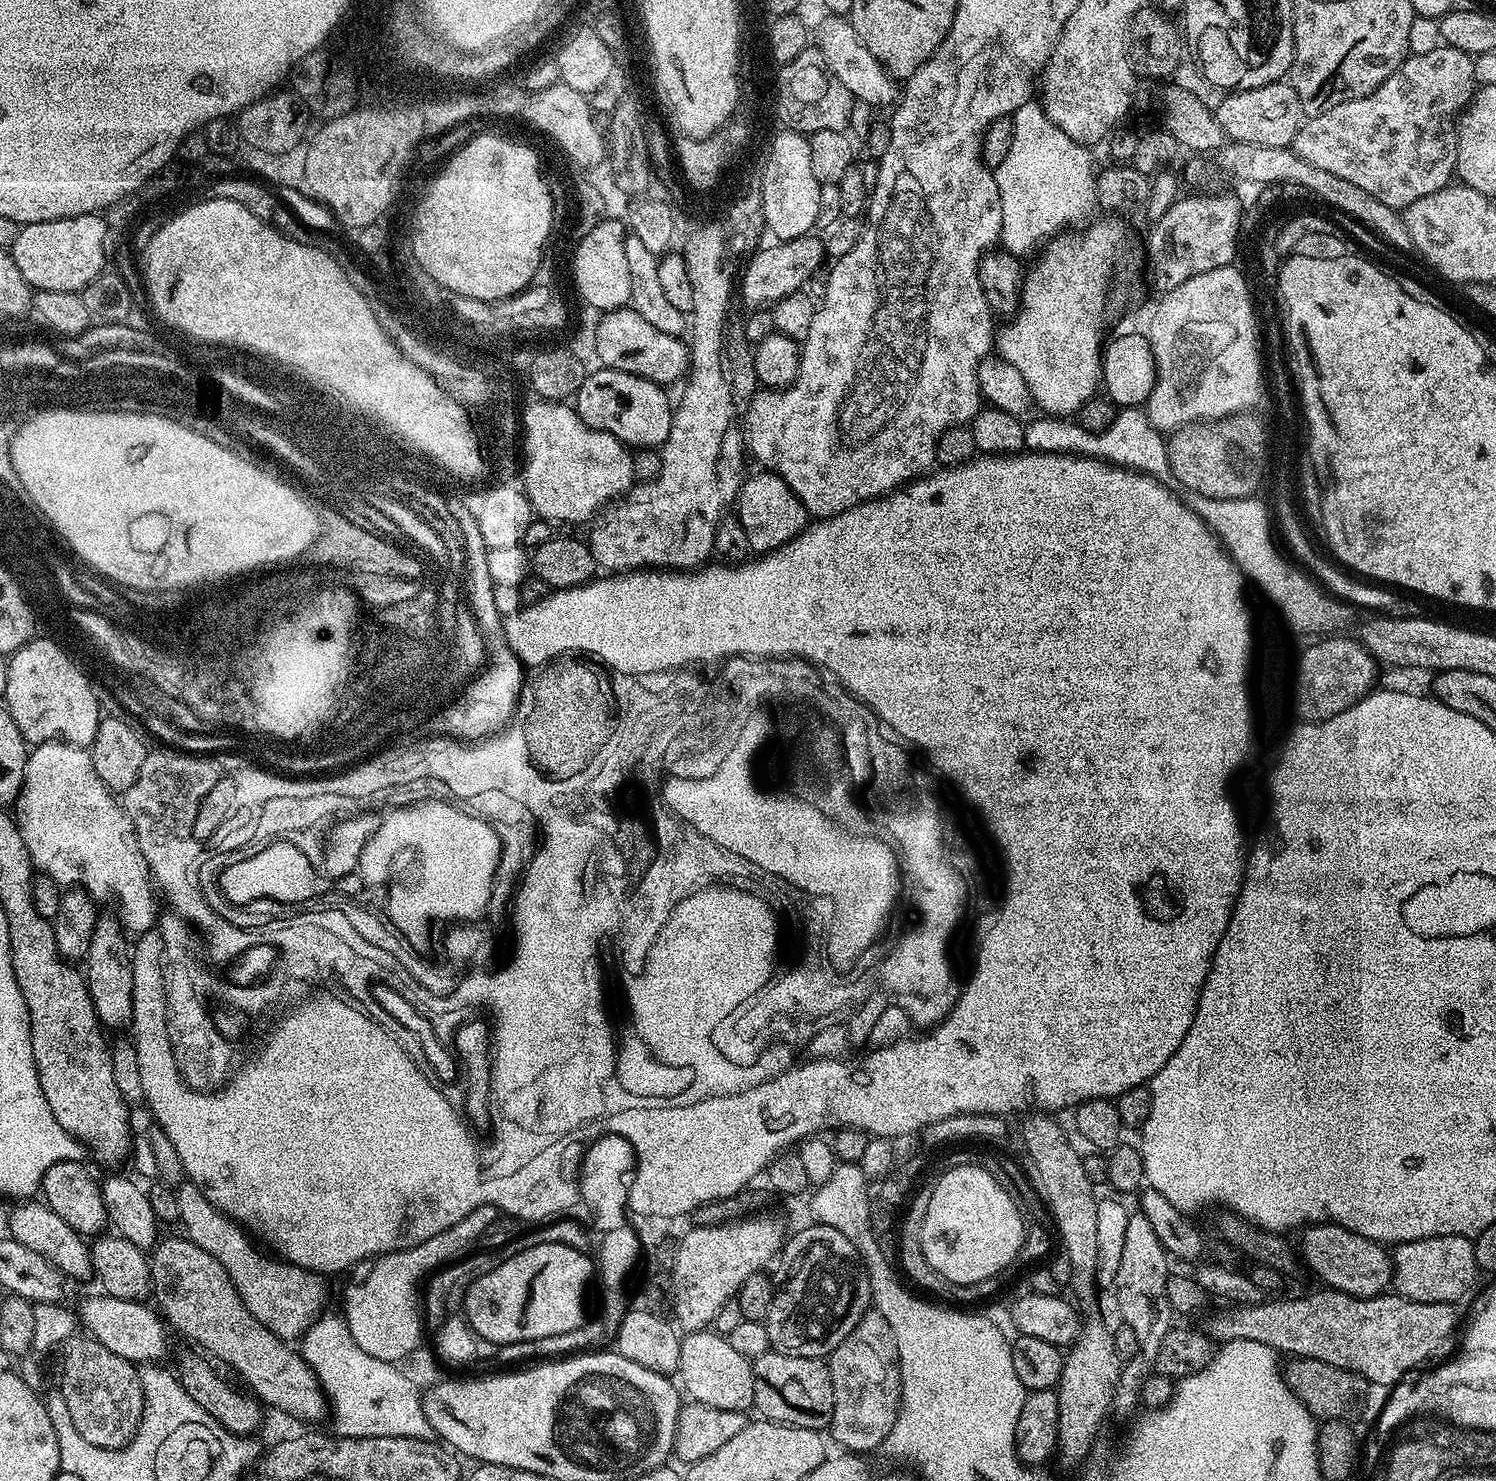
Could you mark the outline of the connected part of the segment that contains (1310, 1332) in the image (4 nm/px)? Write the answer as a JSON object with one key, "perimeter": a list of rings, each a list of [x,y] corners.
{"perimeter":[[[1320,1290],[1324,1292],[1312,1292],[1309,1296],[1300,1296],[1297,1300],[1282,1300],[1283,1298],[1268,1298],[1262,1304],[1241,1304],[1239,1306],[1224,1306],[1221,1312],[1216,1312],[1208,1320],[1206,1334],[1214,1342],[1223,1342],[1225,1340],[1253,1340],[1262,1342],[1266,1346],[1276,1349],[1277,1353],[1284,1354],[1288,1352],[1289,1357],[1304,1357],[1306,1359],[1318,1359],[1320,1362],[1329,1363],[1330,1366],[1344,1368],[1346,1371],[1356,1372],[1364,1377],[1369,1385],[1373,1386],[1393,1386],[1399,1384],[1408,1375],[1411,1368],[1416,1368],[1419,1364],[1424,1364],[1427,1360],[1430,1362],[1444,1362],[1448,1360],[1458,1348],[1458,1332],[1456,1334],[1456,1308],[1451,1303],[1431,1304],[1430,1302],[1418,1302],[1408,1300],[1407,1297],[1399,1294],[1381,1294],[1371,1296],[1370,1298],[1358,1298],[1345,1292],[1333,1292],[1331,1290]]]}

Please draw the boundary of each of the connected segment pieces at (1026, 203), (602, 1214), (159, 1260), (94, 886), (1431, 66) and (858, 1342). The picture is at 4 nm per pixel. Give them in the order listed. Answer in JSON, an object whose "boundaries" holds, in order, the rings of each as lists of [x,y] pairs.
{"boundaries":[[[[1029,102],[1023,104],[1018,111],[1012,113],[1011,120],[1013,124],[1013,142],[1010,143],[1010,152],[1006,158],[1003,159],[1002,164],[994,169],[994,175],[998,182],[998,198],[1002,202],[1002,230],[1000,231],[999,243],[1002,245],[1003,251],[1009,252],[1011,256],[1024,258],[1024,255],[1026,255],[1031,248],[1037,247],[1036,249],[1039,249],[1045,242],[1053,239],[1057,234],[1063,233],[1065,229],[1067,229],[1064,228],[1067,224],[1078,224],[1084,219],[1084,221],[1087,221],[1089,217],[1093,215],[1093,213],[1091,214],[1092,208],[1095,209],[1097,207],[1097,173],[1094,171],[1094,168],[1092,172],[1092,156],[1088,153],[1091,151],[1089,151],[1085,145],[1074,142],[1074,138],[1070,138],[1068,134],[1062,134],[1062,130],[1058,130],[1058,126],[1054,126],[1054,122],[1050,122],[1050,118],[1046,118],[1044,109],[1040,107],[1039,103]]],[[[600,1130],[584,1142],[578,1158],[579,1172],[573,1175],[573,1185],[578,1189],[579,1202],[574,1202],[574,1212],[567,1212],[563,1219],[576,1220],[589,1229],[615,1234],[630,1220],[630,1201],[639,1179],[640,1152],[635,1150],[632,1139],[616,1136],[612,1130]]],[[[183,1235],[166,1236],[150,1252],[152,1292],[154,1300],[156,1296],[157,1302],[155,1303],[163,1319],[173,1329],[176,1327],[186,1339],[201,1344],[205,1348],[203,1351],[209,1357],[217,1356],[222,1363],[229,1364],[248,1383],[247,1391],[263,1401],[269,1409],[270,1407],[277,1408],[278,1411],[285,1412],[286,1415],[293,1416],[296,1420],[320,1420],[323,1416],[325,1419],[330,1412],[328,1398],[321,1390],[314,1370],[304,1361],[303,1356],[295,1347],[289,1346],[280,1337],[275,1336],[269,1328],[262,1326],[262,1322],[258,1322],[258,1318],[254,1318],[254,1314],[250,1314],[250,1310],[246,1310],[222,1262],[218,1262],[214,1254],[206,1254],[206,1250],[187,1243]]],[[[63,742],[35,745],[28,753],[24,784],[14,801],[14,819],[37,873],[45,872],[63,886],[79,886],[97,902],[109,900],[116,904],[118,919],[129,933],[153,931],[157,895],[154,877],[142,856],[127,814],[102,778],[98,778],[92,753],[87,747]]],[[[1439,46],[1429,52],[1409,55],[1376,89],[1362,98],[1342,102],[1317,116],[1307,117],[1301,123],[1291,149],[1310,166],[1334,174],[1345,185],[1353,184],[1357,193],[1386,202],[1386,206],[1403,210],[1411,203],[1453,183],[1458,158],[1457,123],[1474,93],[1476,65],[1467,52]]],[[[874,1308],[860,1320],[855,1330],[839,1344],[828,1358],[831,1370],[831,1384],[834,1386],[834,1414],[829,1424],[829,1433],[844,1448],[854,1454],[864,1452],[875,1447],[881,1447],[885,1437],[896,1421],[897,1410],[900,1404],[900,1361],[897,1358],[897,1343],[894,1342],[892,1327]]]]}

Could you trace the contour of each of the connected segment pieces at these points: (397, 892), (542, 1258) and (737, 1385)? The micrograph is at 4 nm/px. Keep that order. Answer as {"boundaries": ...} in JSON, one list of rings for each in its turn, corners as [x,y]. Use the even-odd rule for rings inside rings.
{"boundaries":[[[[424,804],[424,808],[412,808],[406,812],[398,812],[396,816],[392,816],[391,820],[380,829],[379,835],[372,840],[367,848],[367,853],[363,858],[364,872],[367,876],[374,878],[375,881],[385,879],[390,885],[392,891],[392,916],[396,916],[396,924],[404,928],[408,932],[408,936],[412,936],[412,940],[416,940],[416,944],[420,944],[420,948],[424,948],[424,943],[434,935],[432,924],[436,924],[439,920],[450,920],[449,922],[476,922],[481,919],[480,916],[487,910],[488,904],[484,900],[488,900],[492,896],[492,878],[496,873],[497,857],[496,857],[496,839],[493,839],[492,832],[488,831],[486,822],[482,822],[478,818],[470,818],[470,814],[465,812],[452,812],[452,808],[444,808],[444,804]]],[[[538,1245],[507,1258],[464,1292],[463,1315],[482,1338],[497,1346],[550,1338],[585,1323],[584,1287],[592,1276],[589,1253],[566,1245]]],[[[715,1330],[689,1332],[680,1341],[679,1383],[684,1383],[683,1391],[689,1392],[691,1399],[698,1404],[747,1413],[755,1405],[754,1374],[752,1360],[743,1356],[741,1349],[731,1346],[729,1337]]]]}

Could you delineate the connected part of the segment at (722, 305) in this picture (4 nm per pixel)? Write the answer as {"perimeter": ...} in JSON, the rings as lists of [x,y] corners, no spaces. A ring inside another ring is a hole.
{"perimeter":[[[713,222],[714,224],[704,224],[701,226],[700,229],[698,227],[687,237],[687,243],[684,244],[682,248],[682,255],[684,257],[684,261],[686,262],[686,270],[690,270],[690,287],[694,289],[694,306],[692,307],[692,311],[690,313],[690,336],[692,332],[692,340],[690,339],[690,367],[686,373],[688,385],[684,388],[684,393],[680,396],[680,404],[678,400],[678,407],[673,411],[672,413],[672,425],[670,426],[670,434],[666,438],[666,442],[662,447],[659,449],[658,455],[660,455],[660,473],[657,474],[656,480],[652,480],[649,482],[649,484],[641,484],[637,483],[635,486],[633,486],[629,491],[626,493],[626,495],[623,498],[617,499],[615,503],[613,503],[611,506],[605,507],[603,511],[599,513],[591,521],[590,529],[588,532],[588,536],[586,535],[586,543],[588,545],[589,550],[592,551],[593,558],[596,560],[597,565],[601,569],[607,570],[609,573],[612,574],[619,574],[621,572],[630,572],[633,570],[695,570],[701,566],[707,565],[709,563],[710,557],[708,555],[712,556],[714,552],[714,546],[715,546],[715,532],[716,528],[719,526],[722,517],[725,515],[724,507],[731,505],[733,501],[735,501],[736,497],[740,494],[740,485],[742,483],[742,475],[740,476],[740,467],[744,464],[744,456],[746,460],[746,440],[745,437],[742,435],[742,424],[741,421],[738,419],[738,415],[735,410],[734,402],[731,401],[731,386],[728,383],[726,379],[726,364],[725,361],[722,359],[722,357],[725,355],[725,349],[726,349],[726,327],[724,328],[724,319],[728,316],[728,302],[730,300],[730,296],[734,294],[734,280],[732,284],[732,276],[730,273],[728,273],[728,250],[729,250],[729,241],[726,237],[726,232],[723,227],[719,223]]]}

